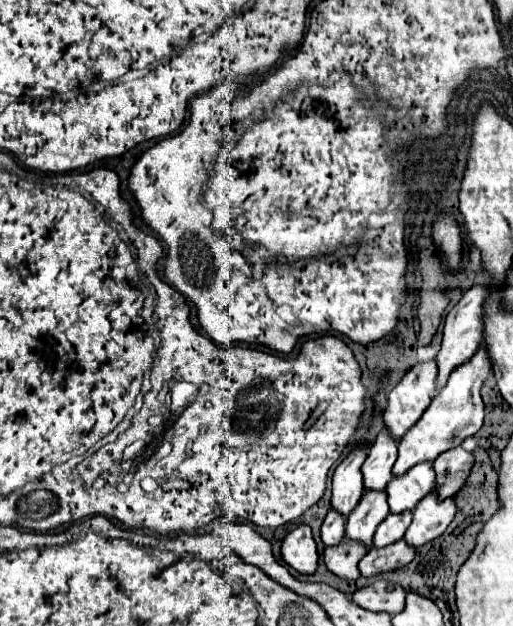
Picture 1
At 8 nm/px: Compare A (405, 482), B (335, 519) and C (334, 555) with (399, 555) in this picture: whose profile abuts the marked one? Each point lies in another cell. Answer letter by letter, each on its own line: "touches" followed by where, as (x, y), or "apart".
A: apart
B: apart
C: touches (358, 564)

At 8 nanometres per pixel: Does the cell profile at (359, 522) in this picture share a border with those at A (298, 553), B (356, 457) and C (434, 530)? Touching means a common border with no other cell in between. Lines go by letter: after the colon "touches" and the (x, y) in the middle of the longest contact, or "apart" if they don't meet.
A: apart
B: touches (356, 504)
C: apart

